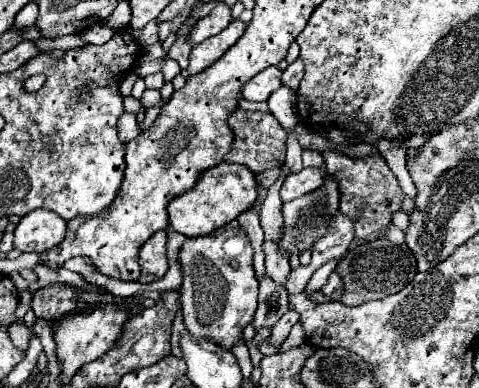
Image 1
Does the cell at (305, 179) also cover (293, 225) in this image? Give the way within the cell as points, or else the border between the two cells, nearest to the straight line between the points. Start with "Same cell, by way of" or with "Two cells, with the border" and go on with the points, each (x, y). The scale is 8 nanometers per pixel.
Two cells, with the border (283, 203), (309, 194), (312, 190), (320, 187), (327, 173)

